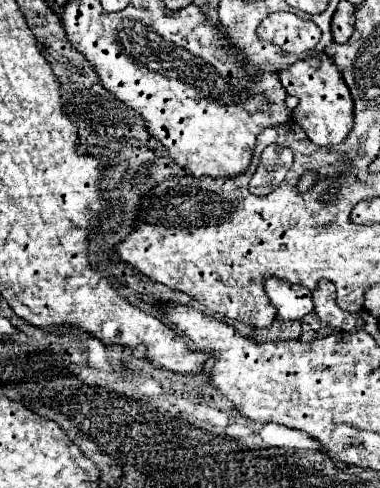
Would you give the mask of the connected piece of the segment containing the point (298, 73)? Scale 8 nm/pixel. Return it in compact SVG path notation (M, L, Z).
M318 53L290 65L286 71L280 73L280 83L288 91L288 95L298 99L292 117L306 131L312 143L322 147L322 145L338 145L346 141L354 125L354 101L350 89L344 83L342 73L336 69L334 61L328 55Z

